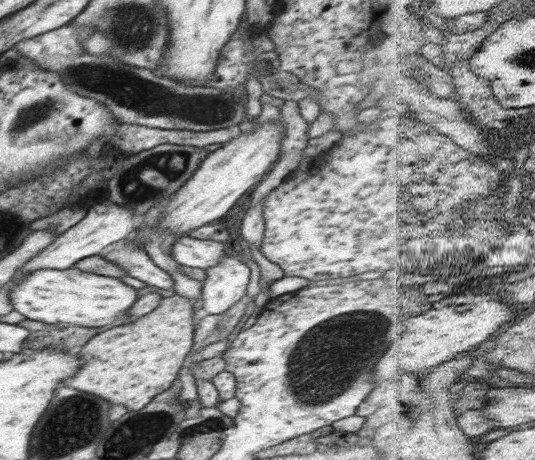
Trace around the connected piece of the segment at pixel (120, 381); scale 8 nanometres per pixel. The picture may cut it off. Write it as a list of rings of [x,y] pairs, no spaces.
[[[173,294],[169,297],[161,297],[159,306],[150,313],[135,319],[133,323],[119,325],[115,329],[103,331],[95,335],[87,345],[79,351],[81,359],[85,359],[85,365],[75,377],[68,377],[63,385],[87,391],[93,395],[99,395],[115,405],[125,405],[129,411],[143,409],[147,403],[153,401],[153,397],[169,389],[174,381],[178,379],[179,370],[188,363],[188,355],[192,350],[195,331],[195,301],[188,297]]]

